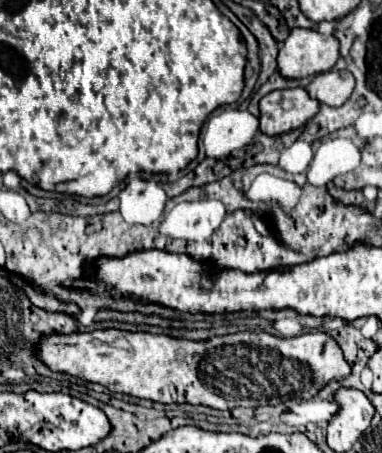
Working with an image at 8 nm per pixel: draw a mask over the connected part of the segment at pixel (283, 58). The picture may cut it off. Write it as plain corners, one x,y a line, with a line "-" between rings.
294,28
278,54
278,70
286,78
328,72
340,58
340,42
312,28

